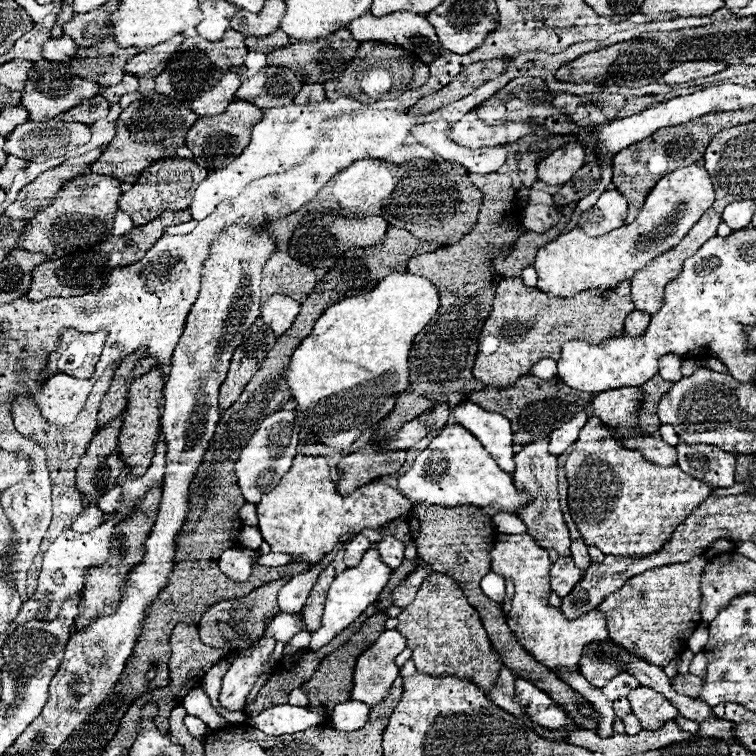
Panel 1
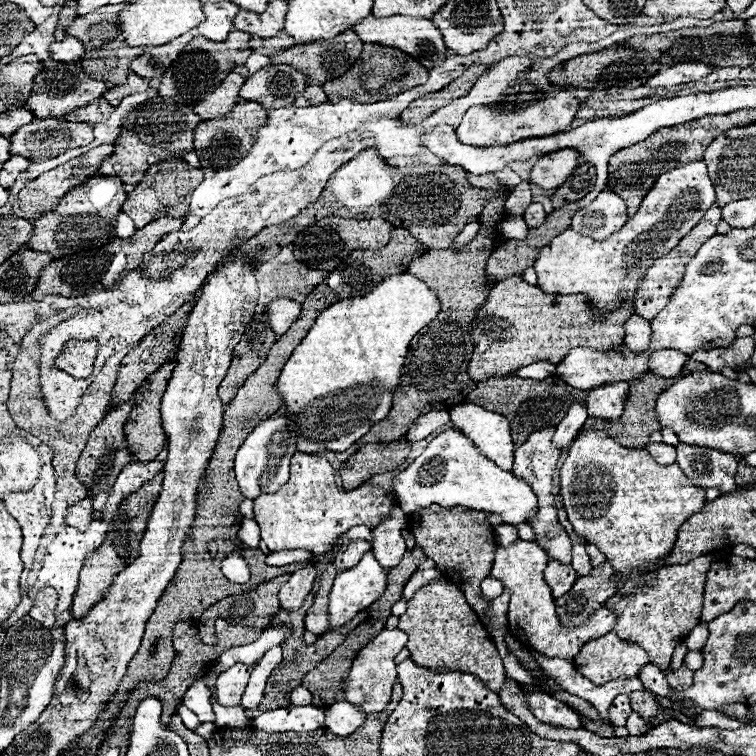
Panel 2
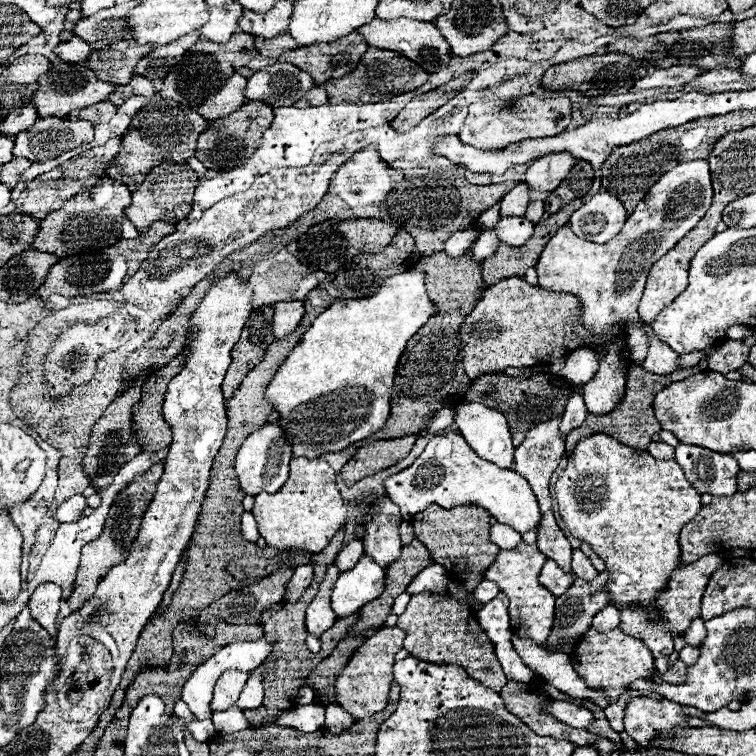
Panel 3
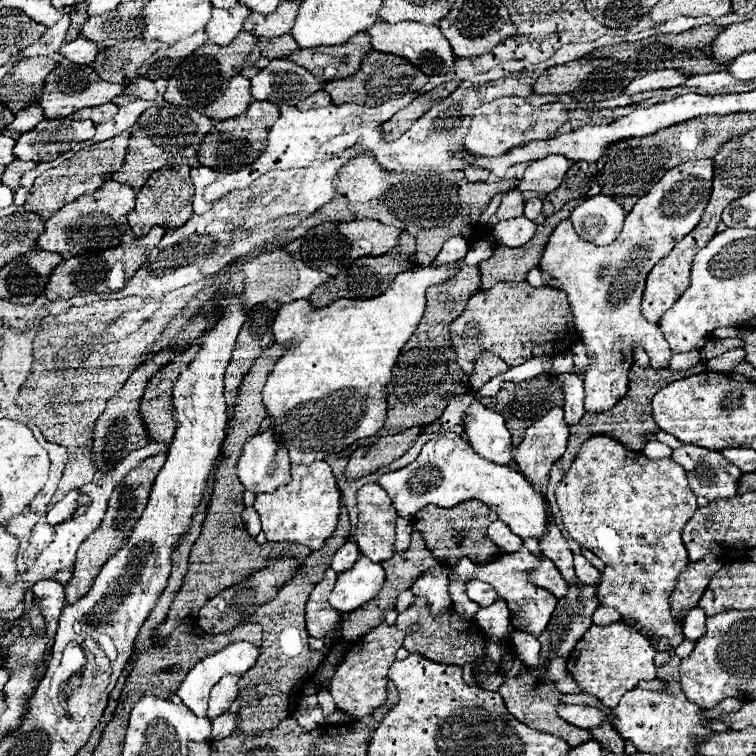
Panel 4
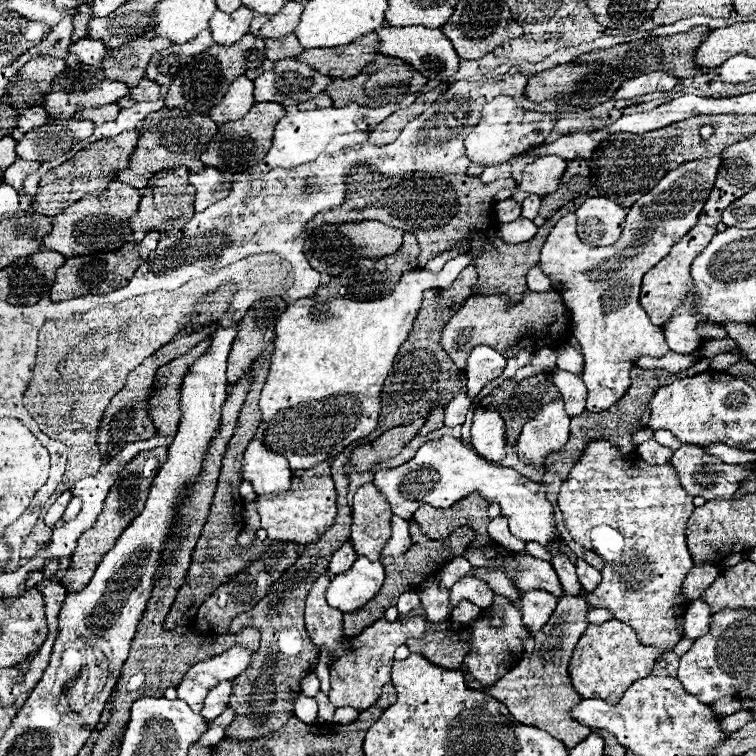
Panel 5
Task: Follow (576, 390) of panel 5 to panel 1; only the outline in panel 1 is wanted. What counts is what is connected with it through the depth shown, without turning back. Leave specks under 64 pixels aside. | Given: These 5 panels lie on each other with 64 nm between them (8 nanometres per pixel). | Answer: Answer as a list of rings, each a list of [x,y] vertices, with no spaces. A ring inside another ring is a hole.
[[[582,410],[582,412],[578,412],[570,422],[566,422],[566,424],[560,426],[558,430],[554,430],[554,432],[550,434],[550,454],[554,454],[554,456],[564,454],[564,452],[578,440],[578,434],[580,434],[580,430],[584,428],[586,420],[588,420],[588,416],[586,416],[586,412]]]

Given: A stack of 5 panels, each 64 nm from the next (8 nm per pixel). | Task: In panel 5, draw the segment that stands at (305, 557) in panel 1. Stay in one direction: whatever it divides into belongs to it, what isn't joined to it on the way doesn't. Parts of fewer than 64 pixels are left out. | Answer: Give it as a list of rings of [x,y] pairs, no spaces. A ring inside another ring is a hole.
[[[320,462],[310,470],[292,470],[292,484],[282,494],[262,494],[256,498],[262,528],[270,540],[292,540],[296,544],[316,544],[336,518],[336,488],[330,478],[330,464]]]

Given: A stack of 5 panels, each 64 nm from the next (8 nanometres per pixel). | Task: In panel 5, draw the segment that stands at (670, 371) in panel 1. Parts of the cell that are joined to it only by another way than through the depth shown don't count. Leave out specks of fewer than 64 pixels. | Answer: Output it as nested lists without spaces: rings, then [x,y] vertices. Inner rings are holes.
[[[720,156],[684,162],[678,168],[670,170],[648,194],[644,194],[630,208],[630,212],[626,216],[626,226],[624,226],[624,230],[622,230],[622,234],[614,246],[594,248],[594,246],[584,244],[576,234],[574,212],[566,214],[554,226],[554,230],[548,234],[544,248],[542,248],[542,254],[540,254],[540,266],[542,266],[544,274],[550,278],[552,288],[564,296],[564,302],[566,302],[570,316],[572,316],[574,336],[584,350],[582,380],[588,388],[586,410],[590,410],[590,412],[608,410],[612,404],[616,404],[626,394],[628,372],[634,368],[638,356],[646,354],[652,358],[662,358],[670,352],[666,338],[662,334],[662,328],[650,324],[646,312],[640,308],[642,278],[650,268],[654,268],[658,264],[658,260],[662,260],[670,252],[670,248],[676,244],[676,240],[680,240],[682,236],[686,236],[688,230],[694,228],[694,224],[698,222],[698,216],[702,212],[702,206],[704,206],[706,198],[710,196],[718,168],[720,168]]]

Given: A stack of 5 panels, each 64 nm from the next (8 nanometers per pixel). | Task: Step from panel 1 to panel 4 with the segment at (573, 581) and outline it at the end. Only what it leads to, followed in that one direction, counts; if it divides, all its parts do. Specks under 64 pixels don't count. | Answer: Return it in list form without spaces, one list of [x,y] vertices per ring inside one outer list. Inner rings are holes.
[[[544,558],[544,560],[540,562],[540,566],[530,574],[530,582],[536,584],[536,586],[540,586],[540,588],[546,588],[546,590],[552,592],[556,598],[566,596],[566,592],[568,592],[566,580],[562,578],[562,574],[560,574],[558,568],[554,566],[554,562],[548,560],[548,558]]]

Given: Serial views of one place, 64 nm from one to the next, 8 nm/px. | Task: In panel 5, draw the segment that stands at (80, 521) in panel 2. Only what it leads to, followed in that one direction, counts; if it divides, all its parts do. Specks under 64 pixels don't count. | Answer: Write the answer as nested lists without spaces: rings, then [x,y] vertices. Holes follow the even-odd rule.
[[[68,490],[68,492],[64,492],[64,494],[50,506],[50,510],[48,510],[46,516],[44,516],[44,522],[46,522],[48,526],[54,526],[58,520],[62,520],[62,516],[64,516],[66,506],[70,504],[70,500],[72,500],[72,492]]]

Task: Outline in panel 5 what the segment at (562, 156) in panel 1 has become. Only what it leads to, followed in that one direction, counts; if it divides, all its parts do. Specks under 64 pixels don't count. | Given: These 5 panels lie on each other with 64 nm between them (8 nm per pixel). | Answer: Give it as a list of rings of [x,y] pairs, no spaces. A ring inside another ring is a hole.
[[[542,156],[536,158],[532,164],[524,170],[524,180],[512,189],[502,189],[495,196],[495,201],[510,198],[514,193],[530,192],[538,196],[546,196],[548,192],[554,192],[562,180],[562,174],[566,170],[568,162],[560,156]]]

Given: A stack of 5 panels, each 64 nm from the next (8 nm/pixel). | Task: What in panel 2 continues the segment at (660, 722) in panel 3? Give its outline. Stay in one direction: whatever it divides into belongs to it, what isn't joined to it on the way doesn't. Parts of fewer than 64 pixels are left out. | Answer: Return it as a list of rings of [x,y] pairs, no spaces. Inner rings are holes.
[[[632,712],[632,714],[628,716],[626,728],[628,728],[630,736],[640,736],[640,732],[648,732],[648,728],[652,728],[652,724],[646,724],[636,712]]]

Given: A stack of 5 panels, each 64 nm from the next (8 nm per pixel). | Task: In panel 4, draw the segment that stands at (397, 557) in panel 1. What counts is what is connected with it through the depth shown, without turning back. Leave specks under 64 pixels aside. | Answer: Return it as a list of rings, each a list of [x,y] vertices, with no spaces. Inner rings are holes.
[[[366,484],[358,490],[358,510],[360,510],[360,516],[358,516],[354,540],[360,548],[360,552],[378,564],[384,560],[390,560],[396,554],[394,552],[394,546],[396,546],[394,526],[396,526],[396,518],[398,518],[398,512],[392,506],[392,500],[378,484]]]

